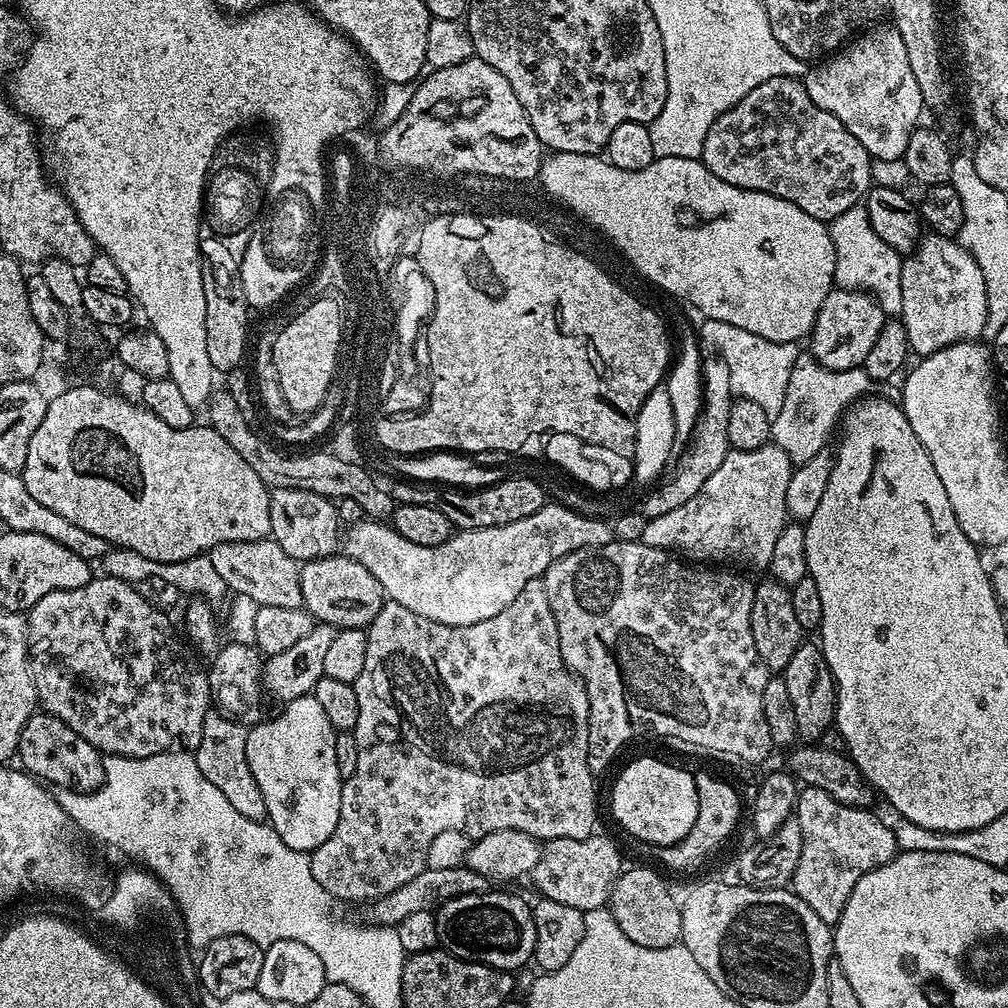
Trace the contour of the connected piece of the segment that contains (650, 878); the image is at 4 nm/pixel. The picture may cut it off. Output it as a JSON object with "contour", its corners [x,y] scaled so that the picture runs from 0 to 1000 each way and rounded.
{"contour":[[[645,861],[620,862],[607,879],[603,899],[614,922],[633,938],[659,941],[676,932],[674,896],[669,893],[656,869]]]}

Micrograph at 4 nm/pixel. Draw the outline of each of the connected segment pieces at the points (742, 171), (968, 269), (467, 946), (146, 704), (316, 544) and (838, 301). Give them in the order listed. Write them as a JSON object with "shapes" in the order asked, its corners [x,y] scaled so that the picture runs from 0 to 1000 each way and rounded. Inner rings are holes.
{"shapes":[[[[789,75],[764,77],[756,81],[756,85],[748,85],[740,97],[712,116],[700,133],[694,159],[702,166],[704,173],[716,177],[716,181],[776,196],[814,220],[824,220],[837,209],[852,203],[867,183],[866,156],[861,154],[855,141],[851,141],[851,137],[847,137],[847,133],[843,133],[843,129],[839,129],[831,117],[827,117],[827,113],[810,104]]],[[[921,232],[909,243],[908,250],[896,255],[894,264],[895,308],[892,316],[897,319],[901,343],[910,354],[927,351],[946,340],[971,338],[976,332],[980,305],[978,304],[978,280],[970,260],[943,234]]],[[[485,883],[478,887],[455,889],[436,901],[433,914],[436,939],[448,948],[506,965],[519,961],[530,949],[532,928],[528,897],[508,885]]],[[[104,569],[85,581],[46,589],[26,611],[32,675],[43,705],[65,716],[100,748],[149,752],[162,746],[193,744],[200,736],[200,716],[208,704],[206,668],[200,659],[198,663],[195,648],[181,631],[179,636],[167,613],[166,606],[149,601],[130,578]]],[[[273,484],[267,489],[268,532],[292,557],[318,556],[334,551],[339,544],[339,524],[334,501],[311,488],[295,484]]],[[[826,285],[810,313],[804,330],[804,352],[811,361],[823,367],[852,365],[856,362],[859,351],[863,351],[871,331],[875,331],[877,320],[879,313],[868,294],[857,289]]]]}

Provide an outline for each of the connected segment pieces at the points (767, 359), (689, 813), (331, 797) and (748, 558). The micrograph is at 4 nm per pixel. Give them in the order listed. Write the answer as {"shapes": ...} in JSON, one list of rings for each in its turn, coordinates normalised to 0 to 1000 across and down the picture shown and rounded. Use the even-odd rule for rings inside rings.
{"shapes":[[[[699,316],[697,320],[692,325],[693,332],[699,342],[710,344],[709,352],[718,360],[720,367],[724,367],[727,394],[750,400],[755,407],[760,407],[763,415],[770,413],[780,396],[784,367],[788,367],[788,359],[796,351],[795,342],[764,339],[760,335],[752,335],[752,331],[744,331],[744,327],[732,327],[732,323],[724,323],[724,319]]],[[[647,750],[627,754],[616,764],[607,782],[607,810],[639,837],[651,837],[652,842],[672,837],[681,831],[688,812],[692,812],[690,771],[686,765]]],[[[310,688],[285,695],[281,702],[282,706],[271,714],[251,717],[246,722],[244,752],[264,796],[265,816],[288,843],[309,847],[331,827],[331,819],[337,814],[339,766],[337,770],[337,754],[333,751],[335,726]]],[[[765,438],[748,446],[724,446],[716,462],[712,462],[712,466],[708,466],[708,470],[696,478],[696,486],[692,486],[685,498],[664,506],[654,514],[641,516],[641,526],[637,526],[634,537],[641,542],[666,548],[683,558],[697,558],[702,562],[731,560],[734,565],[761,564],[764,553],[768,551],[768,541],[772,539],[772,530],[776,530],[784,516],[780,504],[780,482],[784,479],[787,465],[786,456]]]]}

